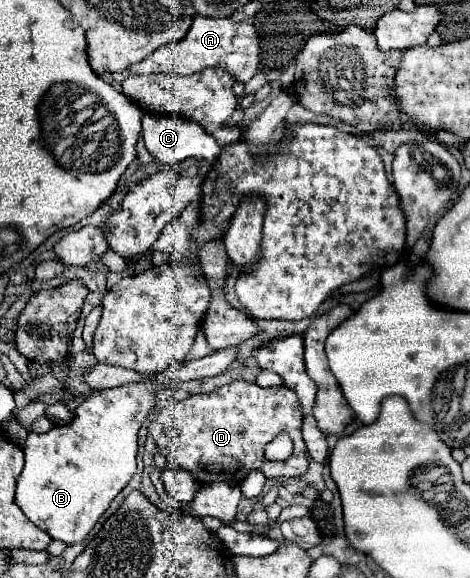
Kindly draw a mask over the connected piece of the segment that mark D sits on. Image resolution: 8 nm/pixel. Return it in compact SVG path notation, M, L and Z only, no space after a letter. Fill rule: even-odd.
M232 381L230 385L222 385L214 389L212 393L202 393L202 395L190 395L186 401L180 403L170 403L162 411L158 411L152 417L150 429L152 437L158 445L158 449L166 455L166 461L170 467L180 467L180 469L190 469L196 473L196 479L200 483L212 483L212 481L230 481L230 483L240 483L252 469L260 469L268 479L276 477L300 477L306 473L308 467L308 457L306 457L306 445L302 441L302 407L298 405L298 397L292 389L288 387L260 387L258 383L248 383L248 381ZM174 427L178 431L176 437L168 437L166 429ZM278 433L288 433L294 441L294 471L292 471L292 461L288 463L270 463L264 457L264 447L278 435Z

